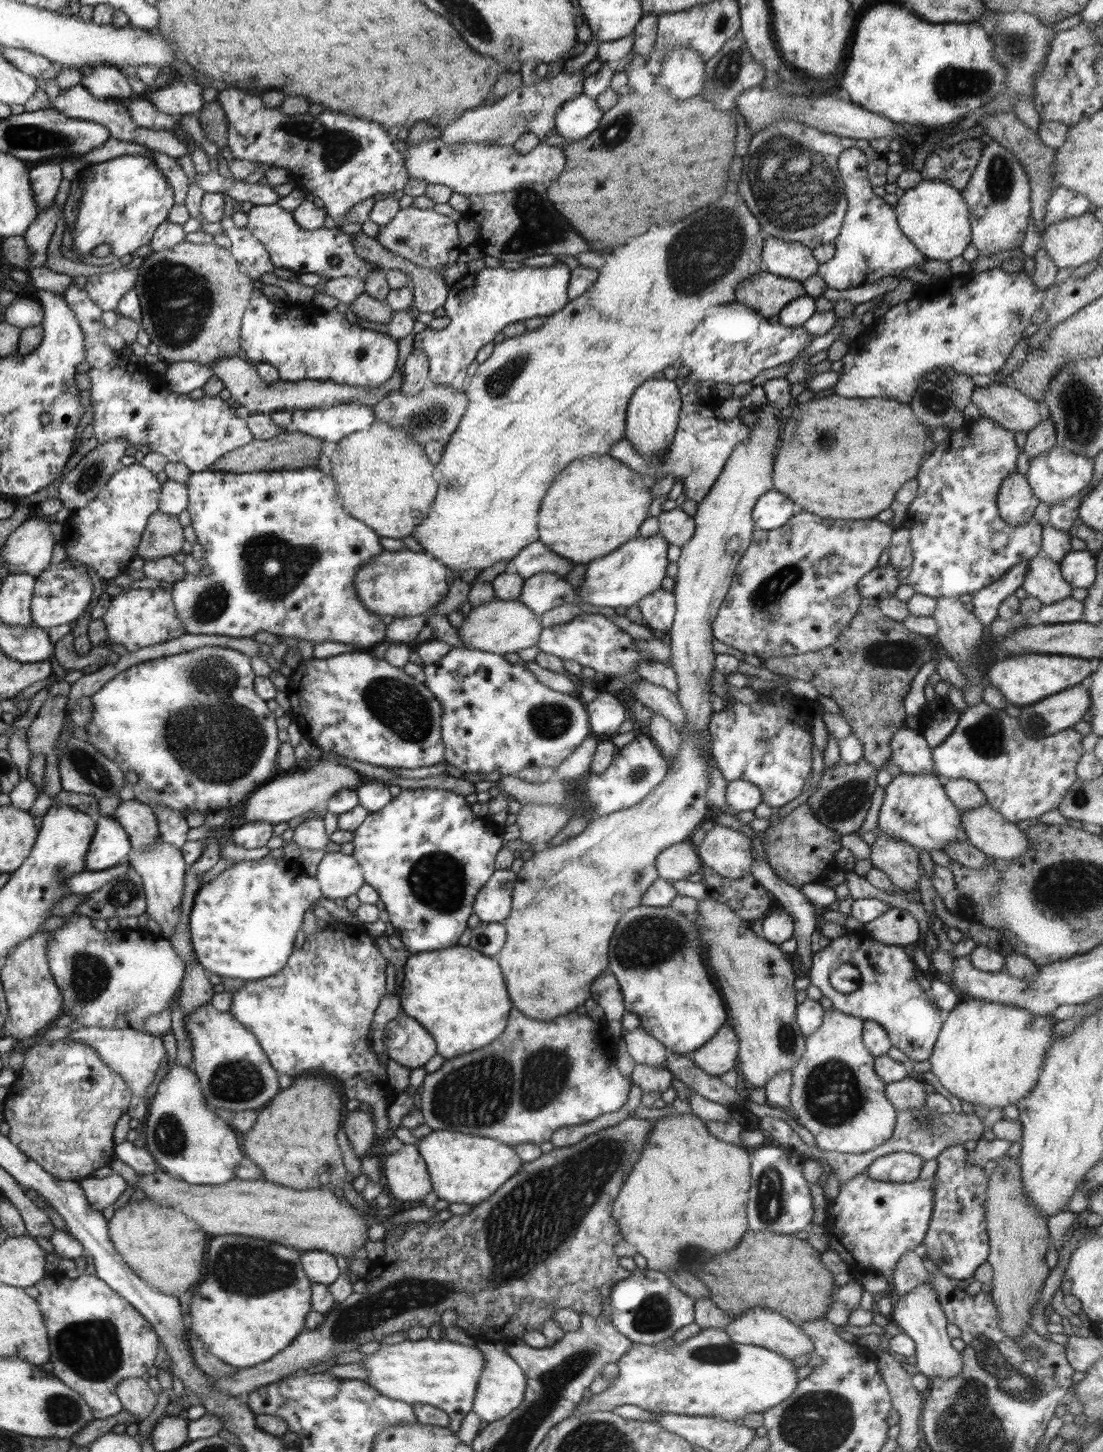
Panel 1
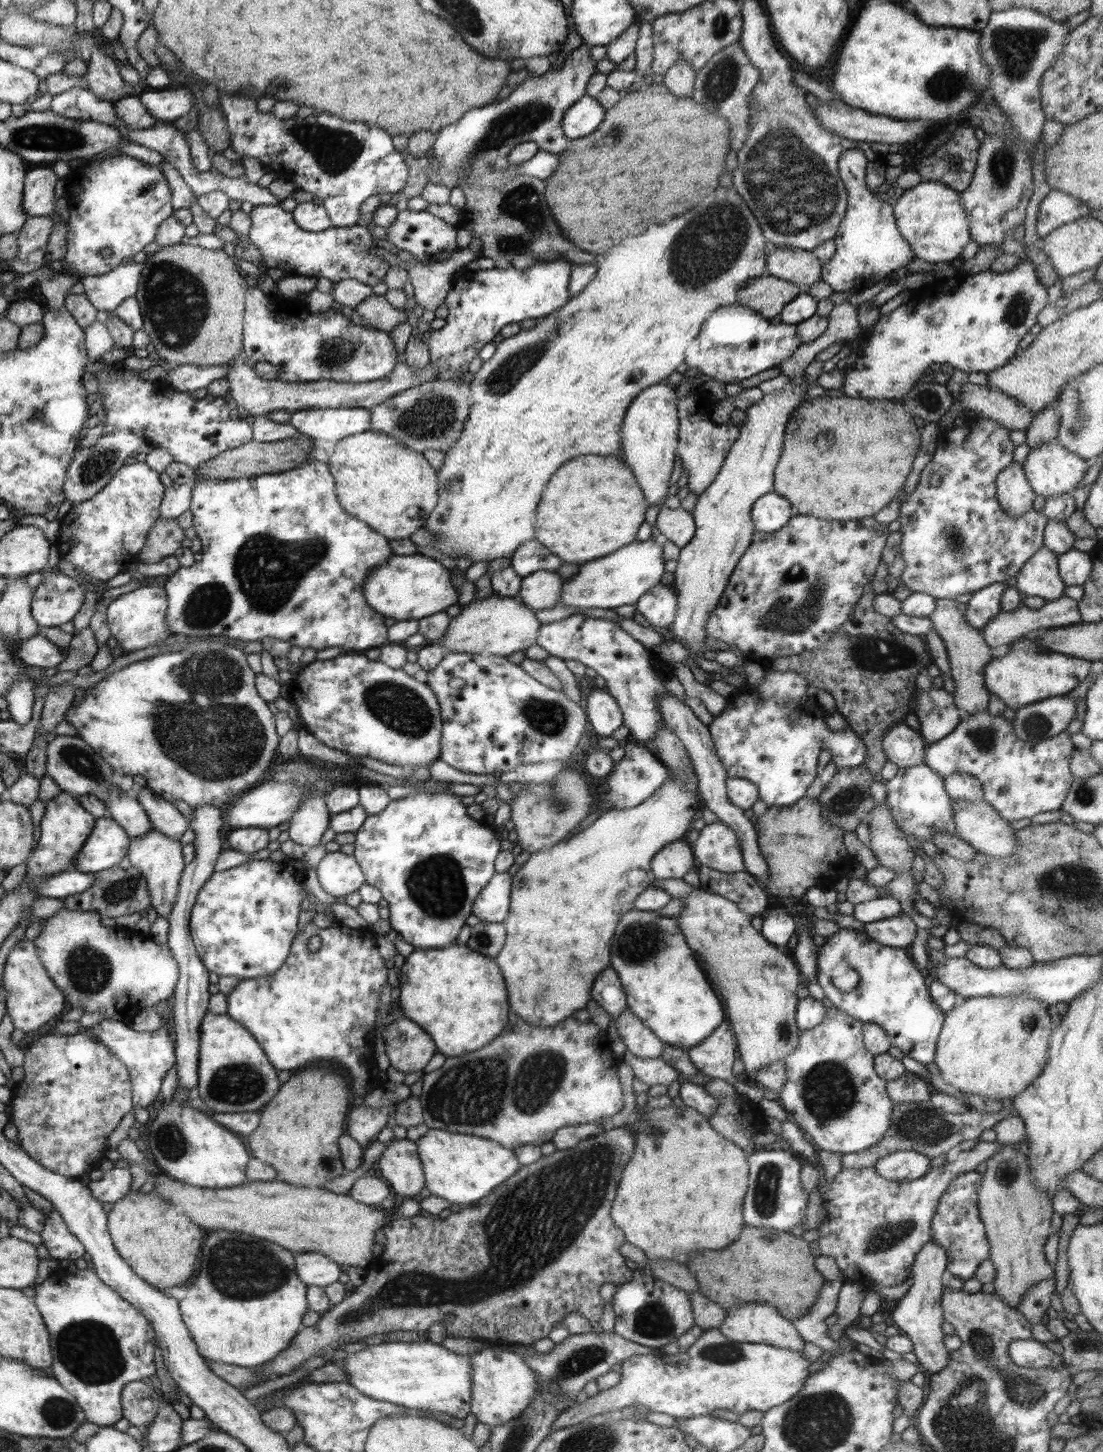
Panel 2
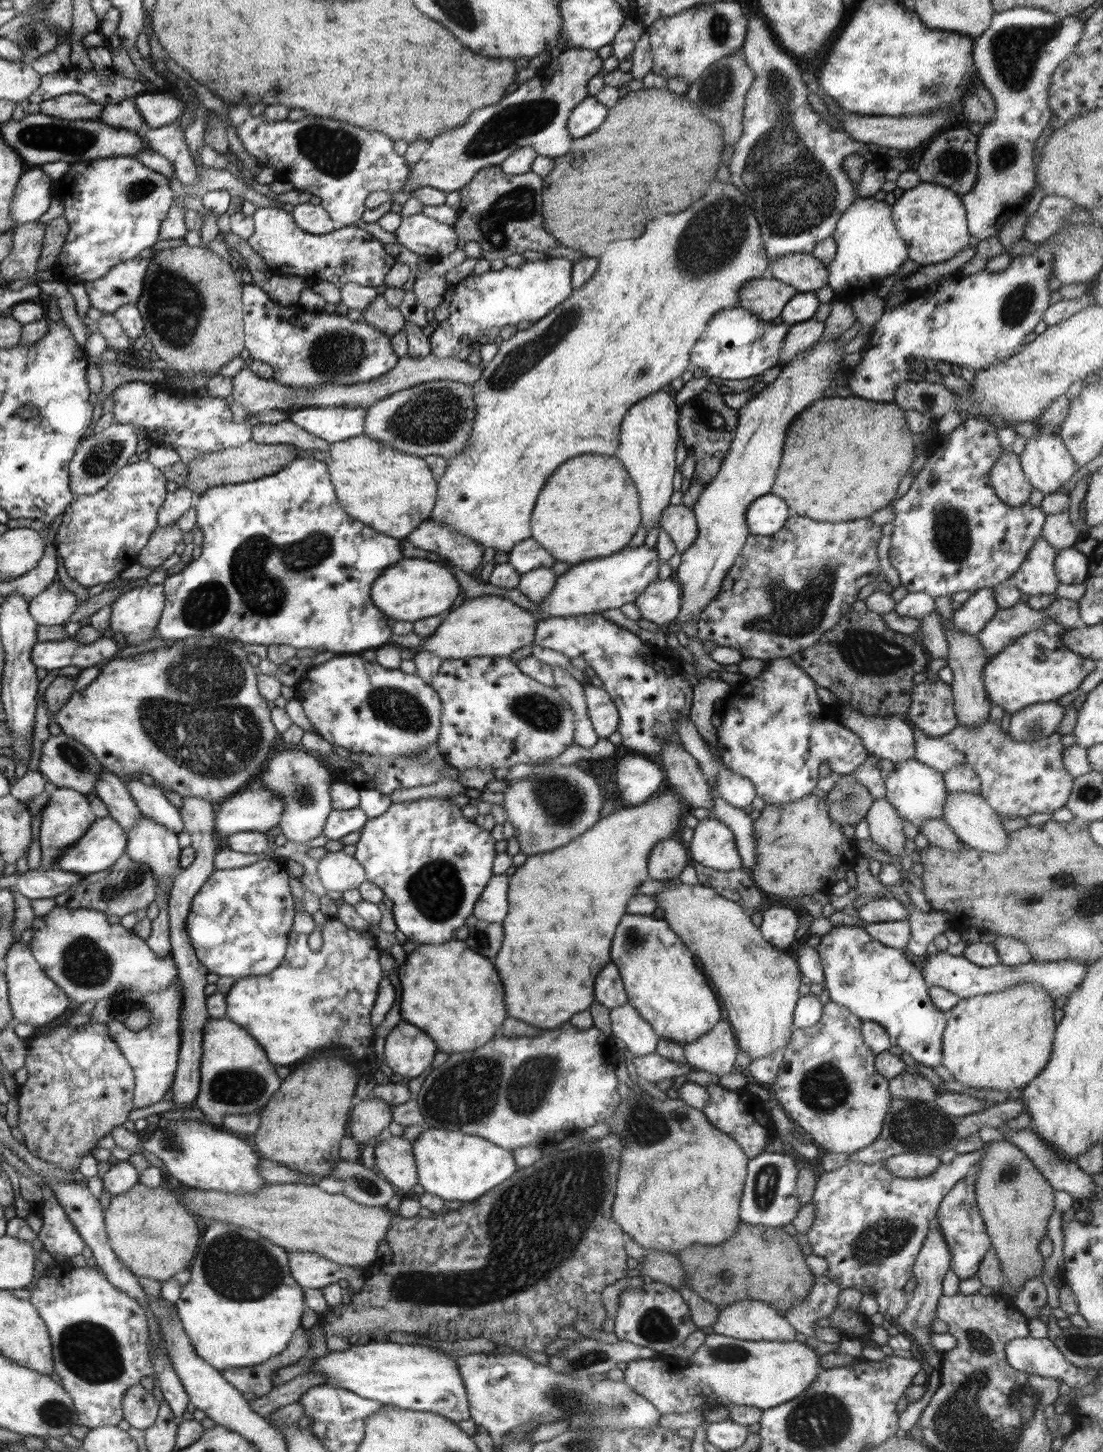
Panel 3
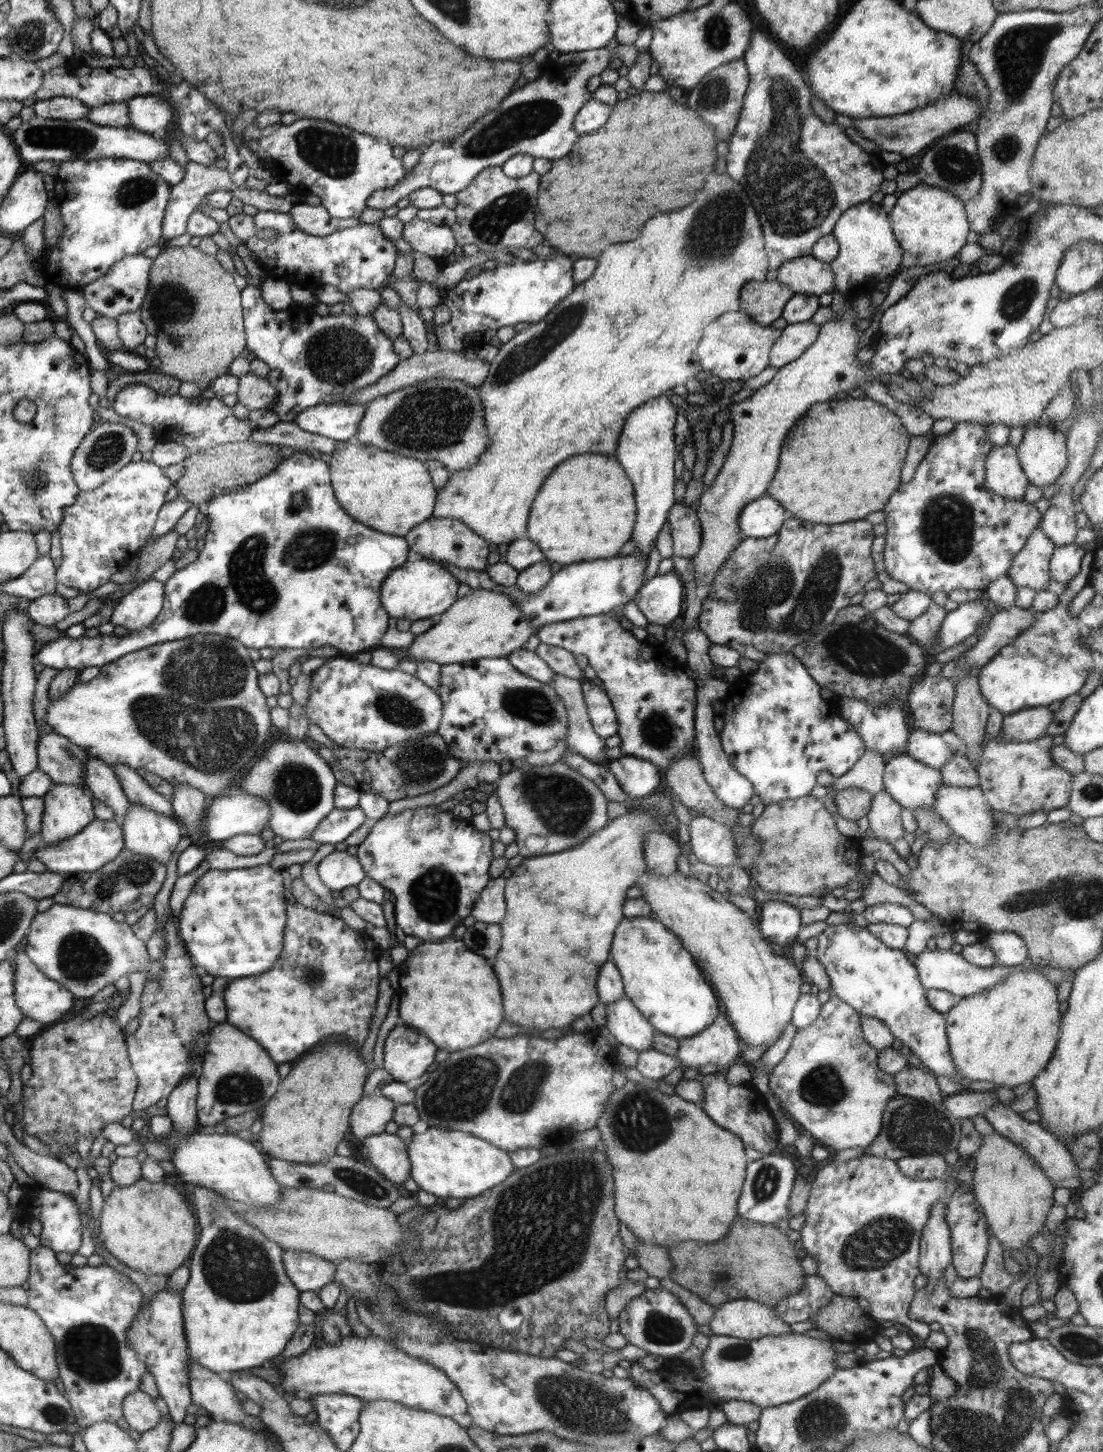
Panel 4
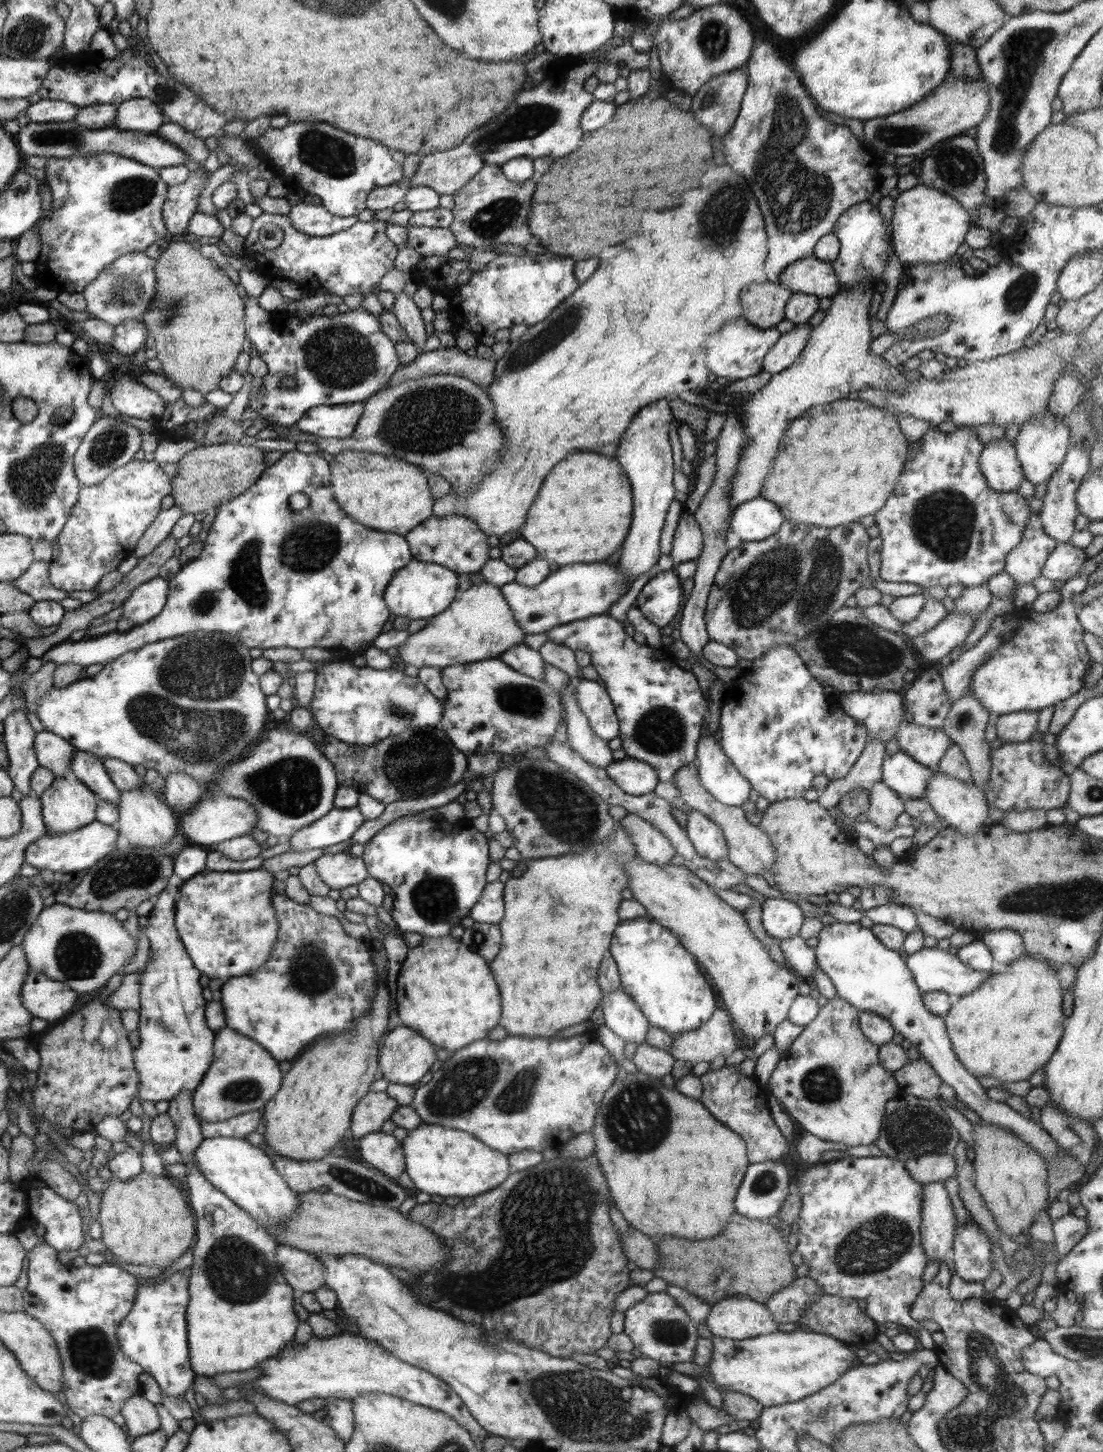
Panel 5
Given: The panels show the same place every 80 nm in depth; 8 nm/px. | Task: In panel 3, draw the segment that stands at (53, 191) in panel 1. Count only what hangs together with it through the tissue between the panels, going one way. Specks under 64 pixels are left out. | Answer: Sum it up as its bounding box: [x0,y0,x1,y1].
[11,166,52,224]

